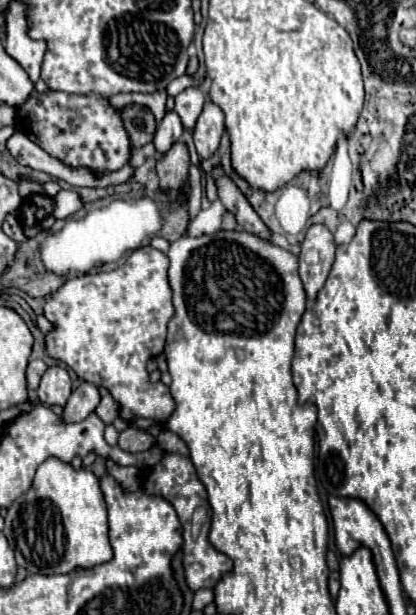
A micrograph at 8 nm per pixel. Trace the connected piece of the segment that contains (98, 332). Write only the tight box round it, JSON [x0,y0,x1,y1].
[44,247,176,423]

